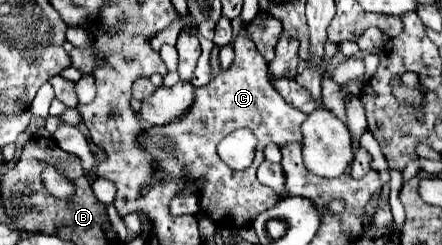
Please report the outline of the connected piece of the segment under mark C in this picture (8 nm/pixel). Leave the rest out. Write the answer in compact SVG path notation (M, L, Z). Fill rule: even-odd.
M245 25L237 35L237 39L233 41L233 49L235 49L233 65L225 73L219 73L207 85L195 89L195 103L189 109L189 113L181 117L177 123L145 131L145 135L141 135L141 145L147 147L147 151L151 151L155 159L155 169L159 173L165 171L169 177L179 179L183 177L183 171L189 171L193 181L203 177L205 183L199 193L201 213L211 217L215 225L241 229L249 227L261 211L273 207L279 201L279 195L271 187L261 185L255 175L259 163L265 161L263 157L265 145L273 141L281 147L283 143L289 141L301 141L301 123L305 117L303 115L299 117L297 109L287 107L287 101L269 81L267 63L257 51L257 47L253 47L253 41L247 39ZM241 127L251 129L259 143L255 163L245 171L235 171L219 159L217 143L225 135Z

